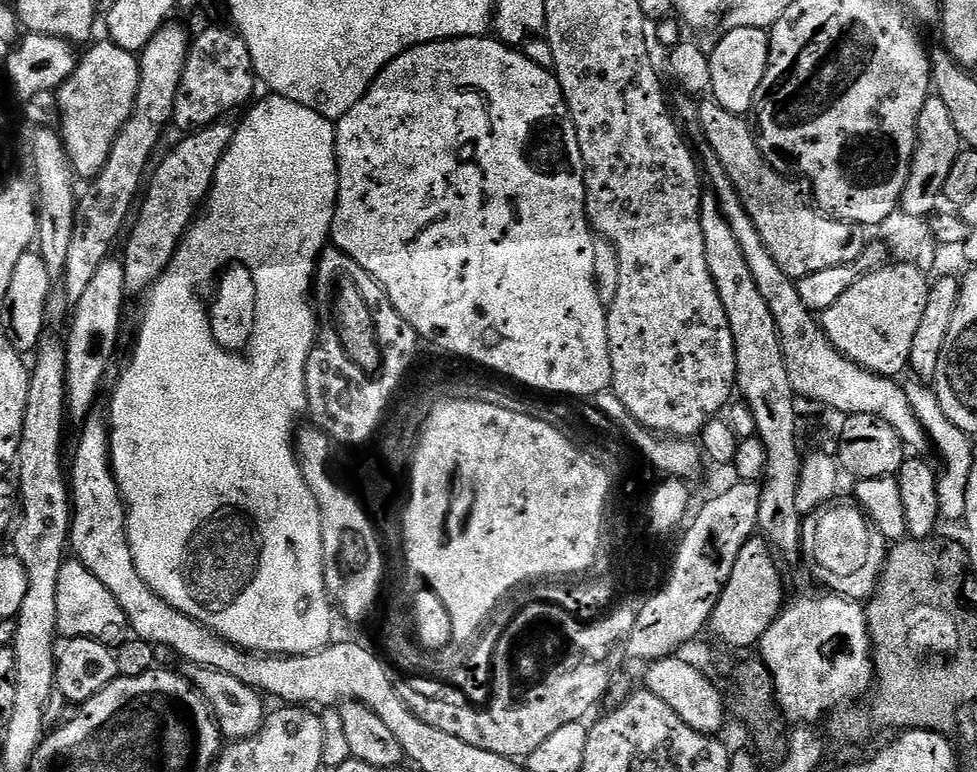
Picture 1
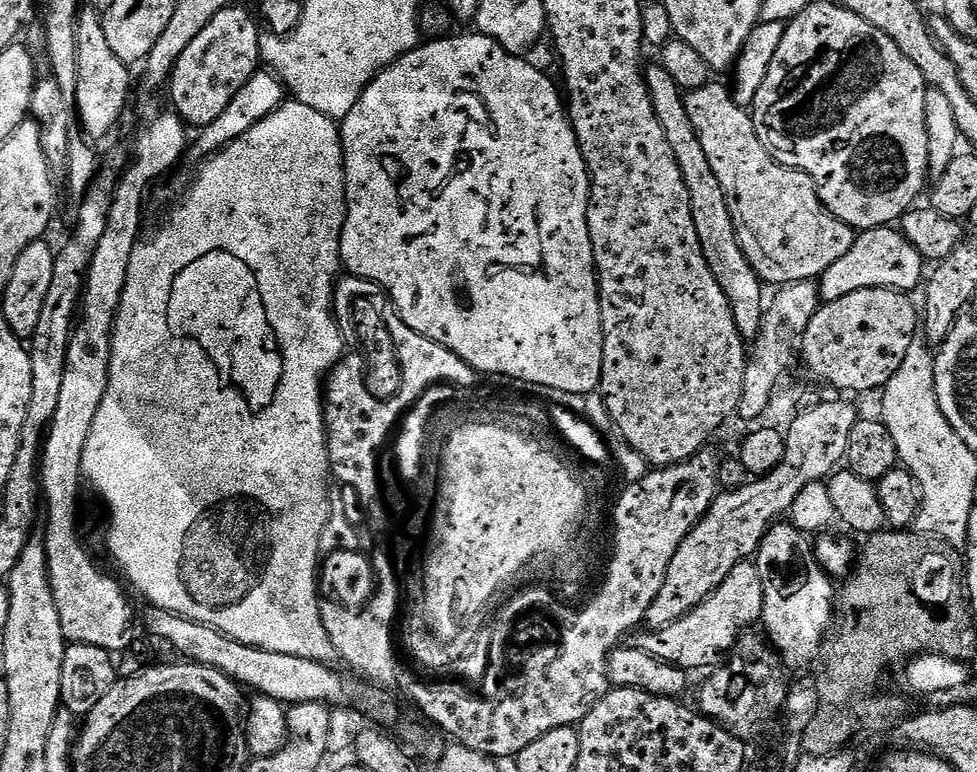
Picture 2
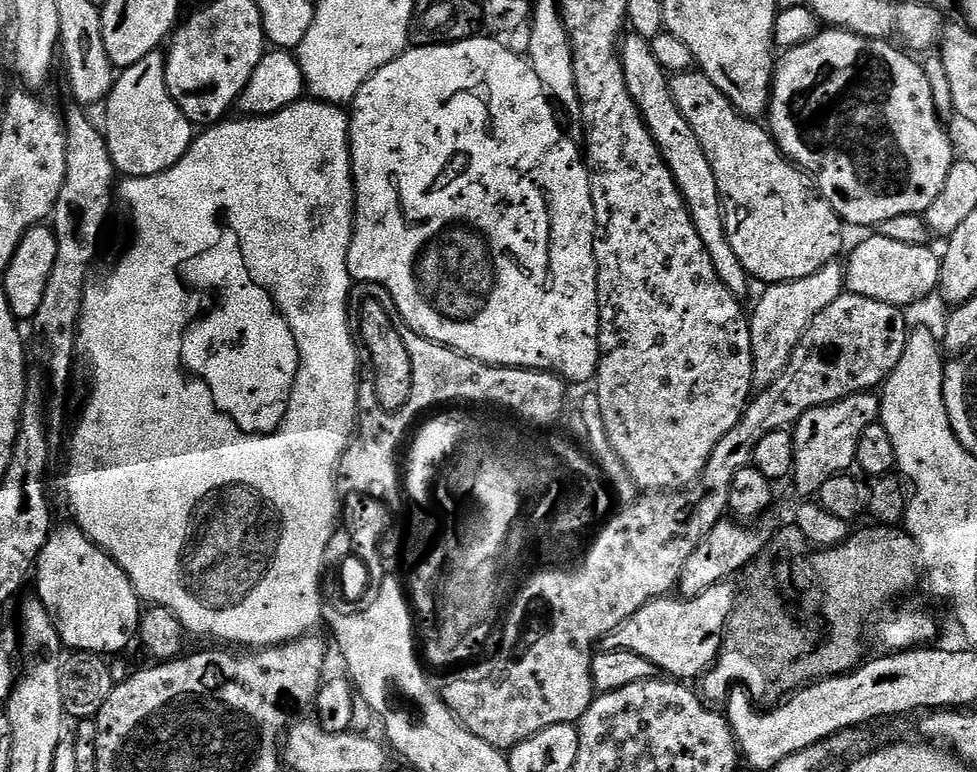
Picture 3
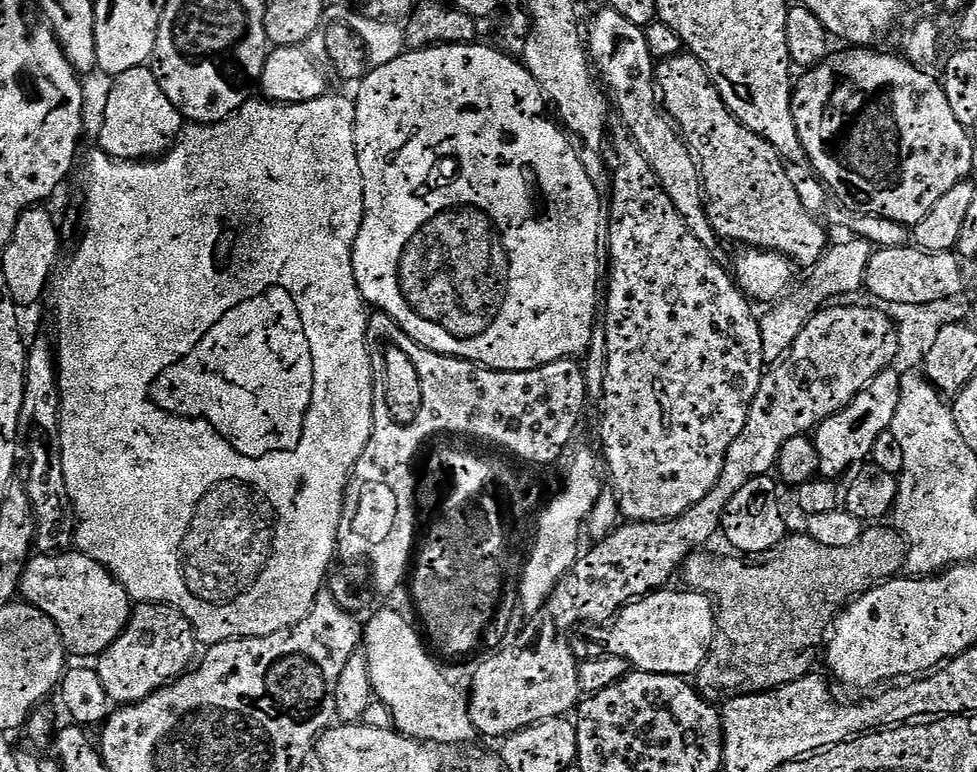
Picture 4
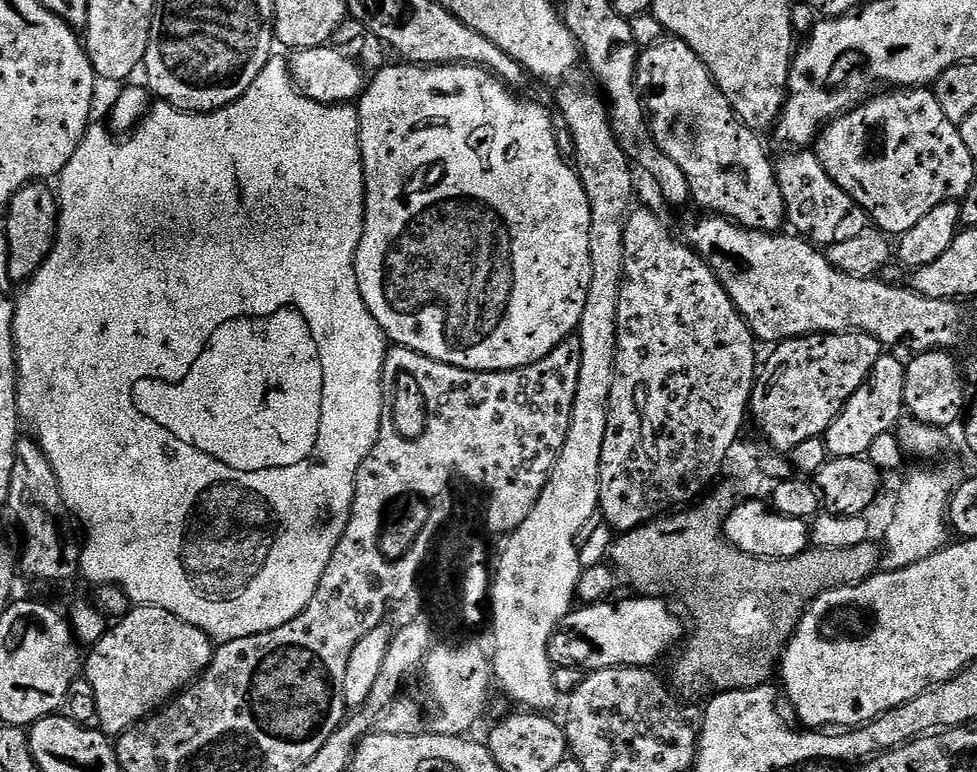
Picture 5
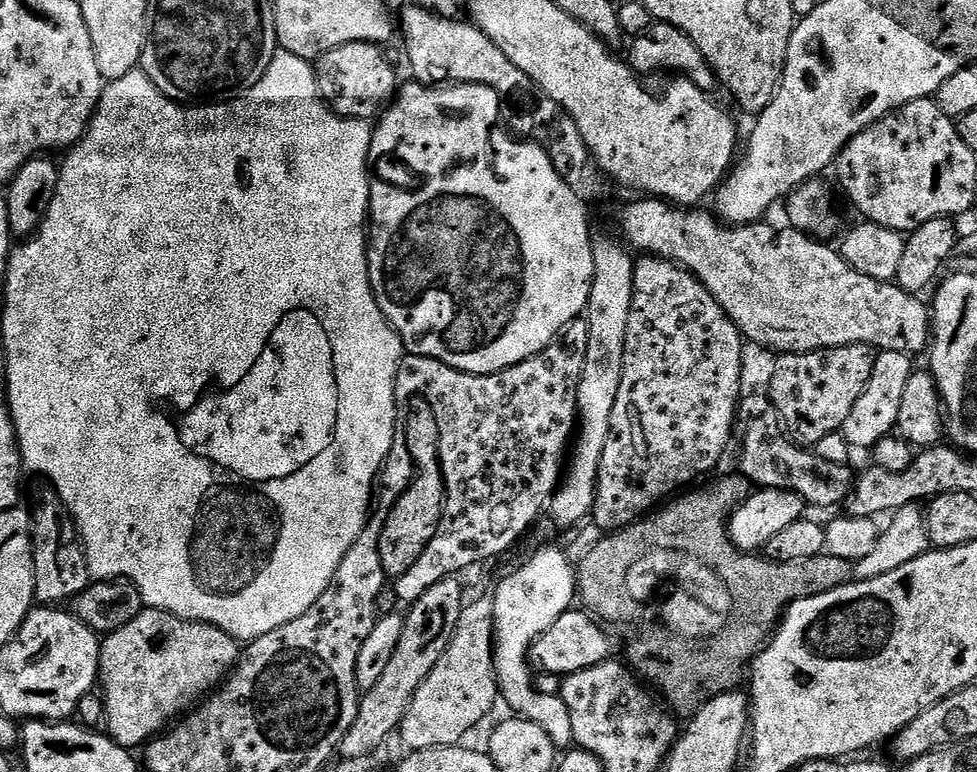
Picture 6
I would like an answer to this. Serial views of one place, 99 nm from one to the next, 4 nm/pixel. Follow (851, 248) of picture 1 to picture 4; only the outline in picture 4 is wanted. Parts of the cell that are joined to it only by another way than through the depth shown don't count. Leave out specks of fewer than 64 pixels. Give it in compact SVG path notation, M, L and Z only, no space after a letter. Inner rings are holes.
M691 54L660 60L656 64L656 87L663 111L676 125L700 167L700 183L704 186L704 209L710 218L710 226L721 241L733 240L734 243L740 244L736 246L776 252L780 256L787 256L796 266L816 264L830 243L827 230L808 213L799 190L792 185L792 180L788 177L789 169L774 146L746 126L742 126L742 122L736 120L726 102L722 102L706 66L702 66L702 62L698 62Z

